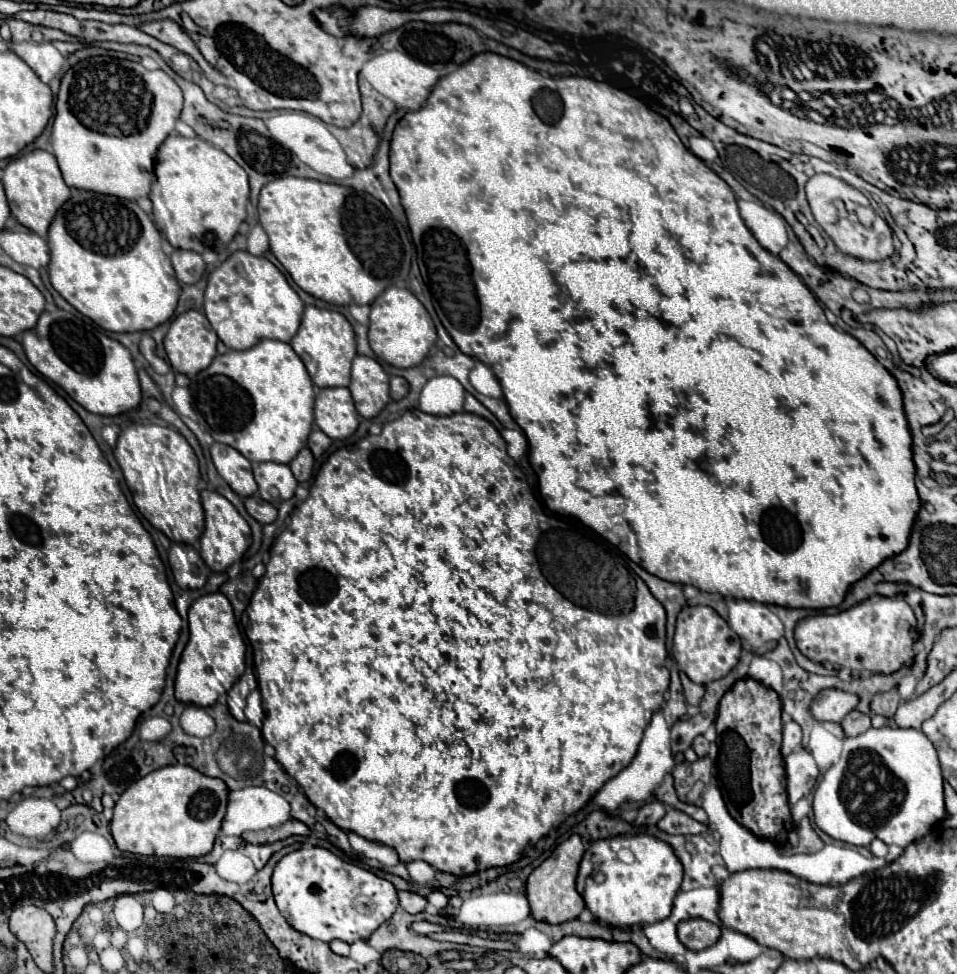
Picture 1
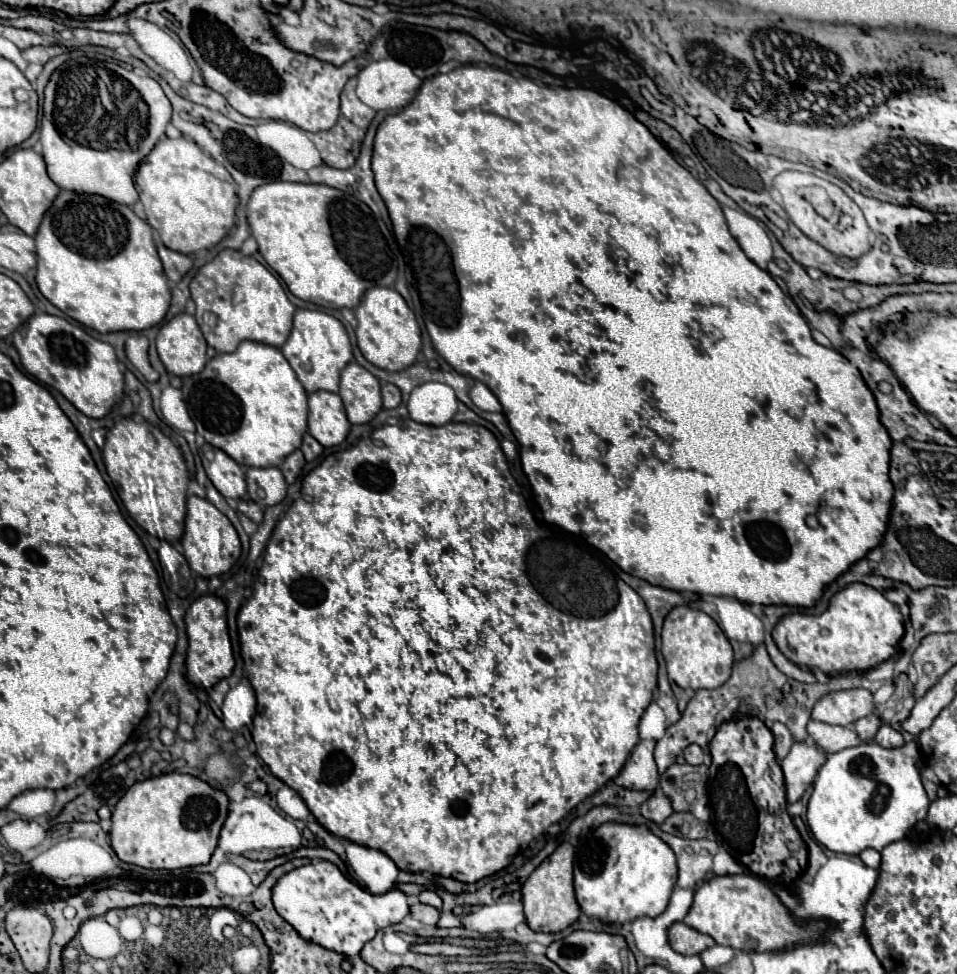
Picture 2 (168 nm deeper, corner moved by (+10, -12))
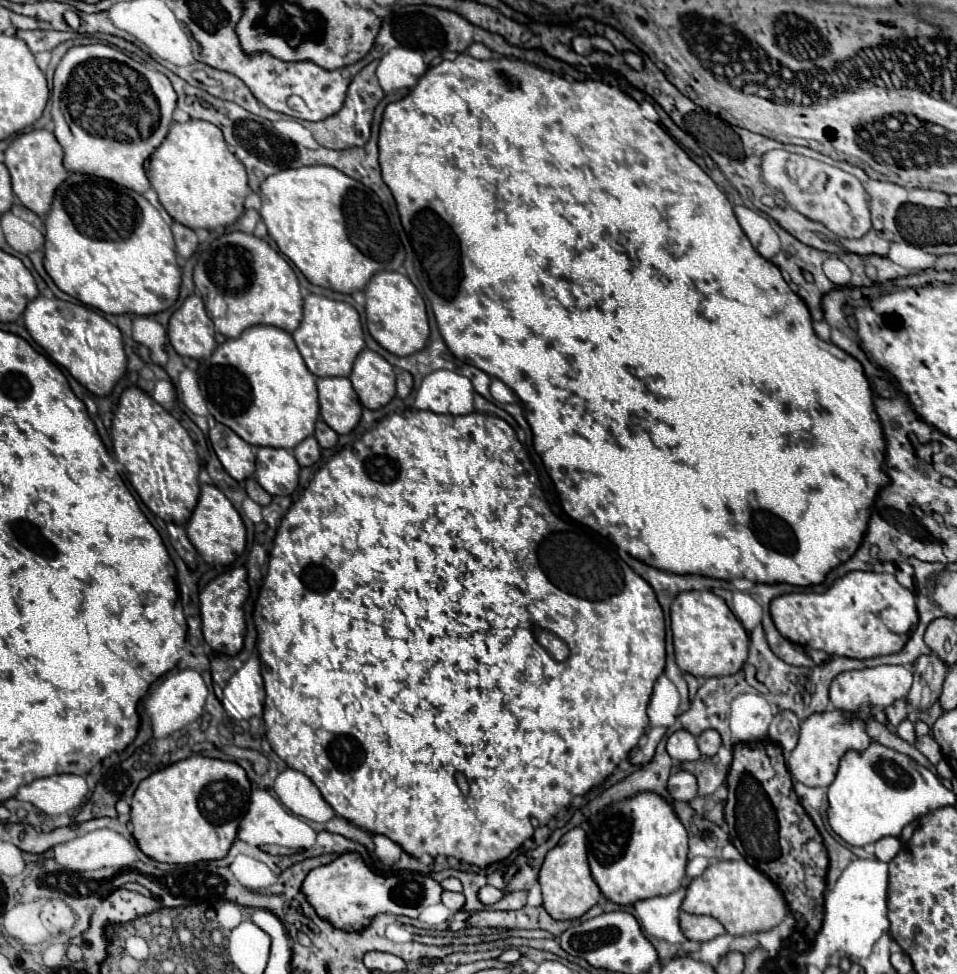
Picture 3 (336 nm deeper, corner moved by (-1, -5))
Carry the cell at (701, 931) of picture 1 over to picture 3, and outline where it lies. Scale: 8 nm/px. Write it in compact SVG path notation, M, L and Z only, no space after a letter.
M681 912L681 930L689 940L695 940L695 942L707 942L707 940L713 940L715 936L725 934L725 928L721 922L717 922L717 918L695 916L687 912Z

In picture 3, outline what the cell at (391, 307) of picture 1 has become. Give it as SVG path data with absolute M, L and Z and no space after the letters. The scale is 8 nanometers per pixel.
M381 272L375 274L365 286L365 312L367 312L367 328L369 334L391 354L409 356L419 352L425 346L429 336L427 310L421 294L413 286L413 282L399 272Z

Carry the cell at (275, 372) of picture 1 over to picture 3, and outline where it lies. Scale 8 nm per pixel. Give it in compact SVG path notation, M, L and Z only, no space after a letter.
M249 326L237 338L229 338L217 346L217 350L199 362L199 386L203 396L207 398L207 408L213 418L233 432L237 432L245 442L253 446L273 446L291 450L301 440L313 434L315 422L319 416L317 402L317 376L309 372L305 366L293 338L289 332L277 326Z

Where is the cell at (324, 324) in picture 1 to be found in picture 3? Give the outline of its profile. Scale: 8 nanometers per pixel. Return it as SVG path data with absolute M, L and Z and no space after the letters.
M309 294L303 306L303 320L293 332L293 340L315 376L349 376L357 354L365 348L361 320L357 310L341 300L331 300L327 296Z

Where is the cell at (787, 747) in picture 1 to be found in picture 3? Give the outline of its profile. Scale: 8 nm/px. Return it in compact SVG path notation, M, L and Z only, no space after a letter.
M789 710L779 712L773 718L773 722L771 722L769 738L777 746L781 746L781 750L785 754L789 754L797 746L797 738L799 738L799 718L793 712L789 712Z

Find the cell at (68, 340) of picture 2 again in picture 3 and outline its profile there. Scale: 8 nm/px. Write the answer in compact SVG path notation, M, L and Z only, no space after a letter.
M37 296L25 308L23 320L31 338L47 352L47 356L55 364L67 368L69 374L93 394L107 396L117 380L125 374L127 356L123 350L121 332L95 310L59 298Z

